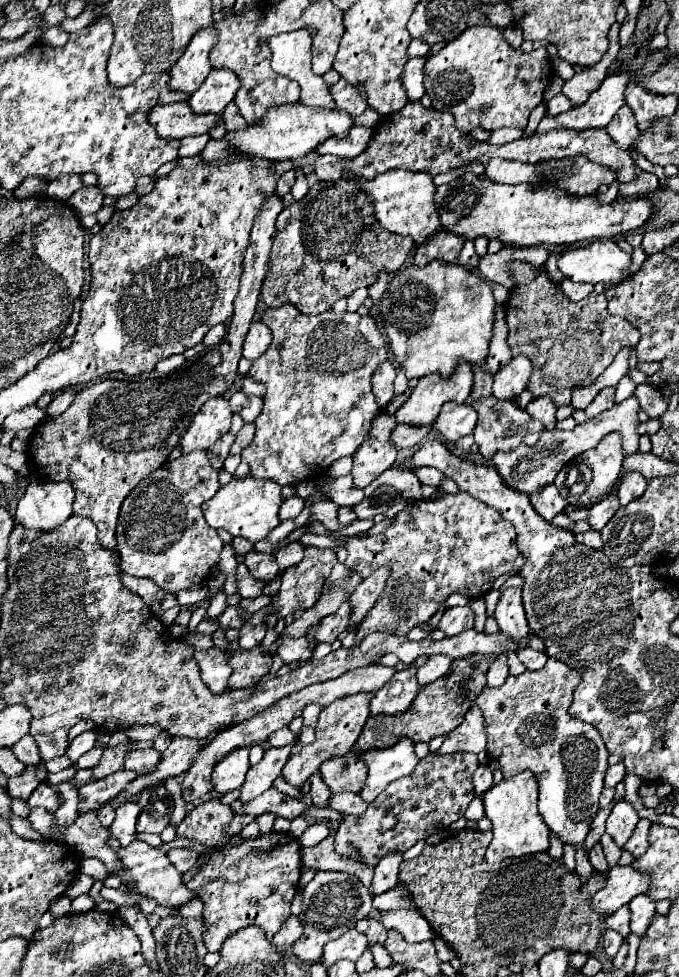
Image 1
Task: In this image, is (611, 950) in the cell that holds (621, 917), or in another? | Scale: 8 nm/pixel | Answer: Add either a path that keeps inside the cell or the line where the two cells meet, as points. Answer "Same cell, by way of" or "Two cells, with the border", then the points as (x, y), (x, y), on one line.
Two cells, with the border (605, 928), (610, 928), (614, 931), (617, 931), (618, 933), (620, 933), (620, 935), (622, 935), (623, 938)

